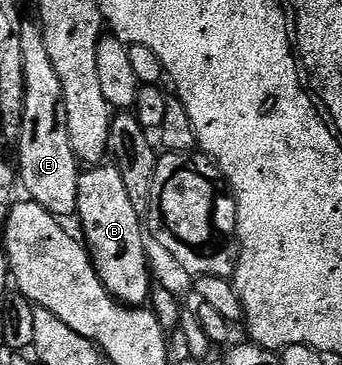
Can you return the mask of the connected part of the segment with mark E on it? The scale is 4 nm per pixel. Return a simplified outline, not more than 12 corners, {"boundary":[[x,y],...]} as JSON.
{"boundary":[[26,18],[21,187],[59,218],[78,211],[80,161],[41,23]]}

